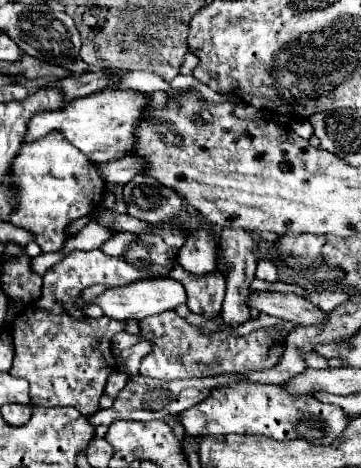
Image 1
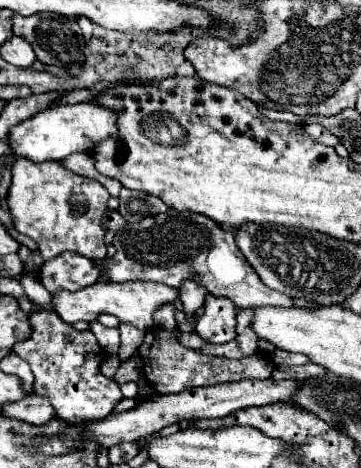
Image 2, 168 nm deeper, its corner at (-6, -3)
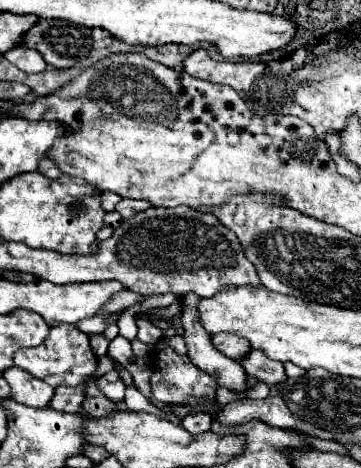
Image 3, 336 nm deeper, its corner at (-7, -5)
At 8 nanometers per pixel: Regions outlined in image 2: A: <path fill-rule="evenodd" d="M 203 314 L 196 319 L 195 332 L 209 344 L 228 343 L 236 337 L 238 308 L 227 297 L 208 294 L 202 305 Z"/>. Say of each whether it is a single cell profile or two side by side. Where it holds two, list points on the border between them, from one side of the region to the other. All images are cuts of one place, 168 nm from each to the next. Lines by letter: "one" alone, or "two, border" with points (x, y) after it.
A: one

